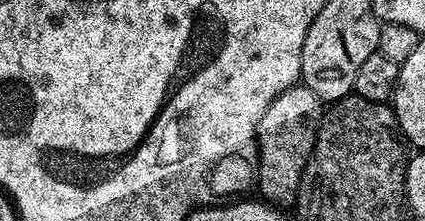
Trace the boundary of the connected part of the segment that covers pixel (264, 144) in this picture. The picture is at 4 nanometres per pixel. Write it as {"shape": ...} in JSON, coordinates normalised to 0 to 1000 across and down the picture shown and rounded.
{"shape":[[[696,385],[671,403],[624,493],[624,529],[609,552],[609,747],[605,760],[605,851],[621,905],[647,928],[668,928],[696,896],[713,814],[713,769],[722,756],[746,638],[751,570],[765,498],[762,452],[736,403]]]}

